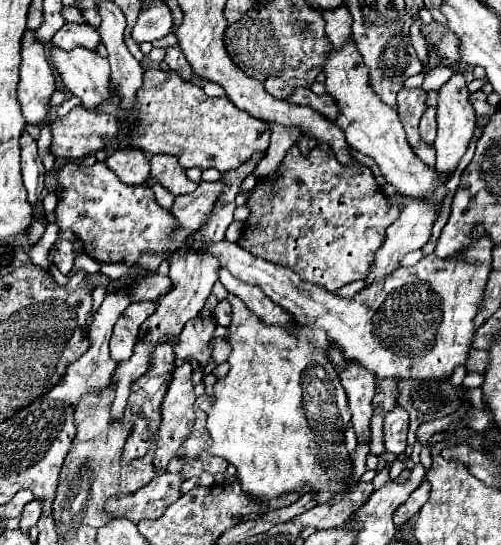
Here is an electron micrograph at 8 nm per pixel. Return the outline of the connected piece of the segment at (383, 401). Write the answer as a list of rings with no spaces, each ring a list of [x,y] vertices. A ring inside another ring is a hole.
[[[377,379],[377,393],[373,397],[373,407],[381,407],[385,413],[389,413],[395,407],[395,401],[399,397],[397,381],[393,379]]]

